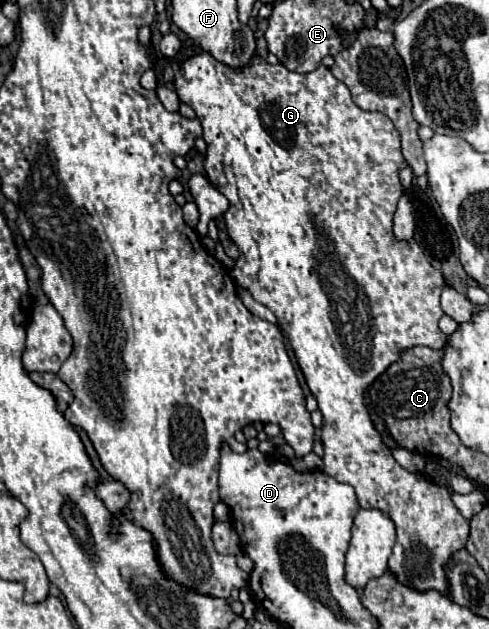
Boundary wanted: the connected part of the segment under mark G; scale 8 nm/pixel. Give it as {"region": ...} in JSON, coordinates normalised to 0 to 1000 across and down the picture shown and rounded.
{"region":[[[399,86],[378,102],[370,102],[368,110],[356,119],[356,138],[362,153],[370,162],[387,165],[403,188],[411,191],[415,200],[415,223],[423,226],[423,245],[415,254],[419,273],[427,289],[468,318],[468,331],[456,340],[460,356],[464,356],[464,372],[468,378],[485,388],[493,410],[485,410],[481,426],[476,426],[476,442],[485,445],[489,455],[505,458],[513,471],[542,483],[562,502],[566,515],[575,518],[579,531],[591,537],[591,547],[603,560],[607,579],[624,598],[624,607],[644,630],[652,642],[652,655],[661,658],[661,677],[656,677],[656,703],[665,712],[661,734],[665,734],[665,754],[689,760],[693,766],[710,766],[726,776],[734,804],[746,811],[771,808],[779,811],[791,824],[804,827],[812,839],[812,859],[804,868],[804,881],[796,887],[796,909],[824,928],[845,938],[894,938],[898,944],[918,948],[918,916],[914,916],[914,897],[922,893],[926,881],[935,874],[947,874],[959,855],[959,827],[943,820],[943,814],[930,808],[922,795],[922,782],[910,773],[877,766],[869,757],[857,750],[836,750],[828,747],[800,722],[800,715],[787,709],[779,700],[779,690],[763,677],[751,645],[746,645],[746,620],[804,579],[812,569],[820,569],[820,560],[828,553],[849,553],[849,550],[873,550],[873,553],[906,553],[914,547],[914,534],[898,525],[894,512],[906,502],[902,493],[902,461],[918,455],[918,445],[910,436],[890,429],[865,407],[865,397],[857,388],[828,388],[816,385],[804,372],[804,340],[808,328],[824,308],[820,289],[816,289],[816,270],[832,264],[832,258],[820,248],[820,229],[816,229],[816,210],[804,200],[804,194],[779,181],[779,178],[746,178],[730,172],[718,159],[718,149],[701,130],[693,130],[673,108],[652,105],[648,111],[632,118],[607,118],[591,114],[579,102],[554,105],[538,92],[521,89],[513,108],[501,108],[493,114],[481,114],[456,102],[448,102],[436,89],[427,86]]]}

